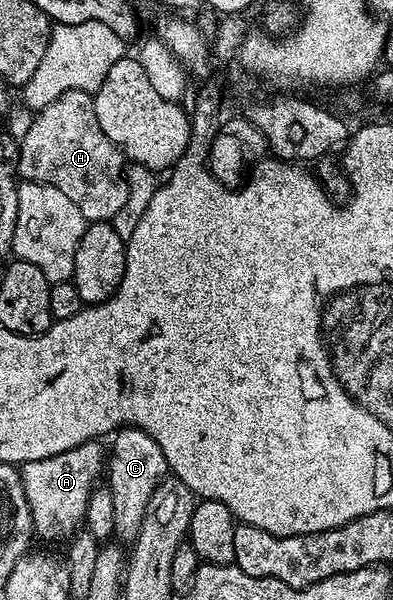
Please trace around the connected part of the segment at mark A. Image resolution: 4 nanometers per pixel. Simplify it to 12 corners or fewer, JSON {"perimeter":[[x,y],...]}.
{"perimeter":[[99,440],[19,475],[32,531],[47,542],[84,525],[104,470]]}

